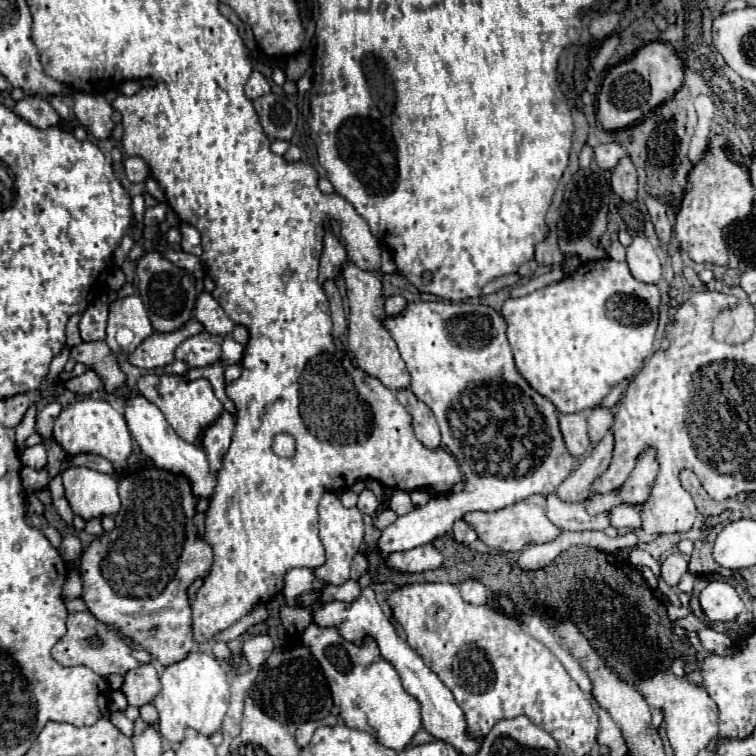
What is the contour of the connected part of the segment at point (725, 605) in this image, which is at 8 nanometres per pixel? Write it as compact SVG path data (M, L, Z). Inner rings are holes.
M711 581L699 595L701 609L711 621L733 621L743 611L745 603L733 585L725 581Z

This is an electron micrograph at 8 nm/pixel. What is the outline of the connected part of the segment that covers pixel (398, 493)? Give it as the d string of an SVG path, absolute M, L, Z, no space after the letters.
M395 489L393 495L389 497L389 509L395 511L397 515L405 515L405 513L409 513L409 511L413 509L413 503L411 503L409 493L407 493L407 491Z

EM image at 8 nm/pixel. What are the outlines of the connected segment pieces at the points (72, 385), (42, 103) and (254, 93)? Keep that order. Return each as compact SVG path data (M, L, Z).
M87 369L83 375L67 381L67 389L73 391L73 393L77 393L77 395L91 395L91 393L95 393L99 387L101 387L101 379L99 379L97 373L91 371L91 369Z
M37 95L17 101L15 113L19 113L19 117L23 117L27 123L31 123L39 129L47 129L47 127L53 127L59 123L59 113L49 105L49 101L45 101L43 97L37 97Z
M255 71L255 73L249 77L247 85L245 85L245 95L247 95L251 101L255 101L257 97L263 97L263 95L267 95L267 93L271 93L269 81L267 81L261 73Z

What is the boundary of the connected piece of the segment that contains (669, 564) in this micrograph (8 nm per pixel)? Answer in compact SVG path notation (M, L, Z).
M673 553L669 555L663 565L661 565L661 577L667 585L677 585L679 577L687 571L687 561L681 553Z

